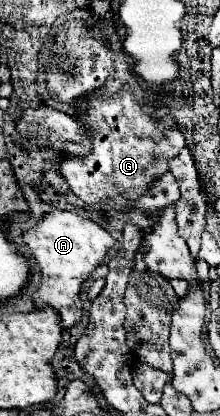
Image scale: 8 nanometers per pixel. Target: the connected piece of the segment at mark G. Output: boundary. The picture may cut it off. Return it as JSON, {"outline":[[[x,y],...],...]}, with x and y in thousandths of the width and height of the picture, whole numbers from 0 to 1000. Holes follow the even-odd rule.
{"outline":[[[568,209],[541,233],[477,233],[477,238],[423,233],[423,238],[405,238],[395,267],[377,267],[368,281],[386,281],[423,296],[423,315],[405,320],[423,334],[423,363],[395,377],[305,377],[277,392],[286,425],[305,430],[332,464],[368,483],[468,488],[468,493],[514,498],[523,507],[595,512],[614,483],[632,478],[623,469],[659,464],[668,445],[686,445],[686,435],[714,435],[723,425],[741,425],[741,416],[768,411],[768,382],[814,373],[814,363],[841,353],[841,334],[832,334],[823,315],[805,310],[786,286],[741,286],[741,296],[723,296],[723,291],[695,291],[668,272],[650,272],[641,257],[605,243],[586,209]],[[541,469],[559,469],[577,478],[577,488],[523,488],[523,478]]]}

